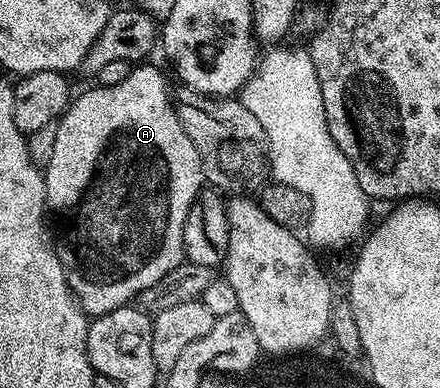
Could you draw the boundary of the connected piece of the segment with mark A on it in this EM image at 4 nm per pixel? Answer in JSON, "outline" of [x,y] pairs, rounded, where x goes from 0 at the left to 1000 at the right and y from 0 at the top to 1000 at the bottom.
{"outline":[[[339,160],[323,162],[318,170],[305,173],[305,186],[293,186],[277,201],[268,216],[248,216],[241,227],[211,227],[205,237],[193,237],[184,250],[168,255],[159,265],[157,276],[148,284],[148,296],[136,309],[127,312],[130,343],[125,345],[125,387],[116,394],[111,420],[100,425],[98,441],[102,448],[102,523],[109,544],[130,564],[130,598],[125,588],[125,637],[130,644],[130,660],[139,670],[143,696],[152,706],[152,727],[161,737],[166,763],[175,773],[175,781],[184,786],[189,802],[193,802],[205,817],[232,814],[243,809],[252,799],[264,794],[286,791],[295,778],[309,776],[311,760],[325,747],[334,747],[334,737],[352,737],[352,727],[361,727],[361,716],[370,716],[370,706],[389,706],[389,696],[398,696],[398,686],[407,686],[416,678],[416,662],[420,655],[420,637],[416,634],[416,572],[425,562],[430,536],[439,526],[439,513],[448,505],[448,497],[457,492],[461,482],[461,446],[457,441],[457,399],[443,387],[443,376],[434,366],[434,356],[425,356],[425,335],[416,335],[416,314],[407,314],[402,302],[402,281],[398,276],[395,250],[389,245],[389,227],[384,237],[384,216],[375,209],[375,196],[357,175],[345,175]]]}

